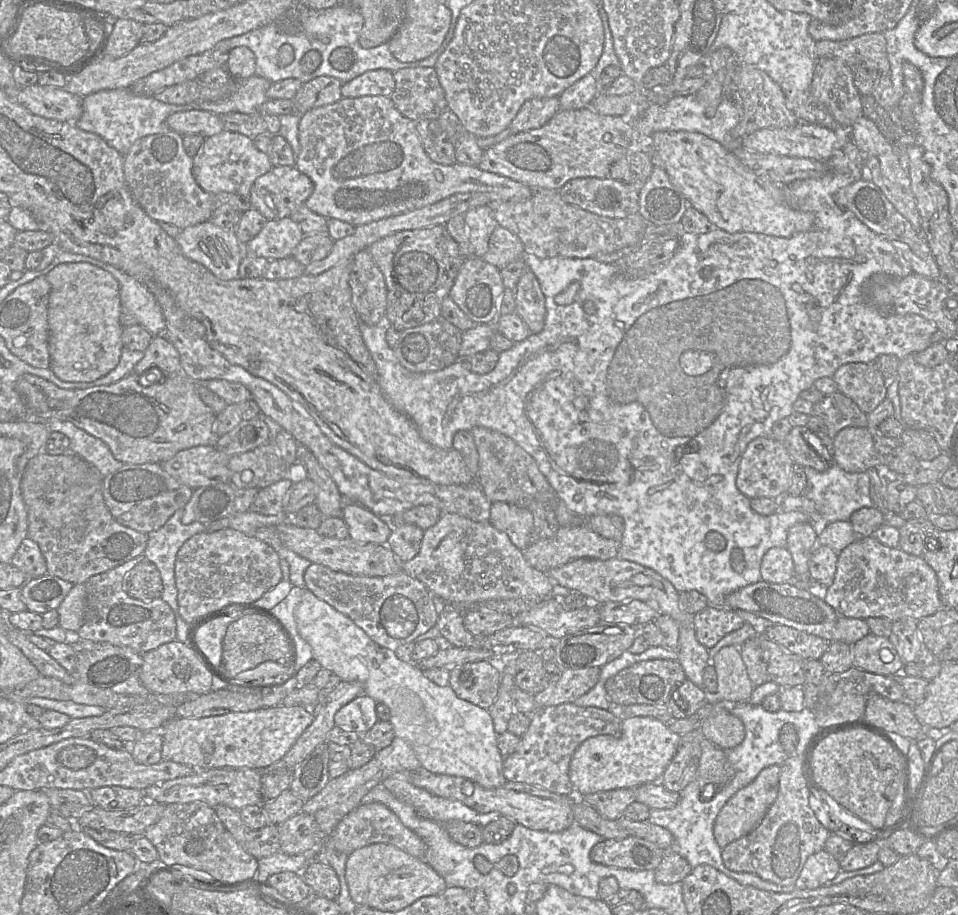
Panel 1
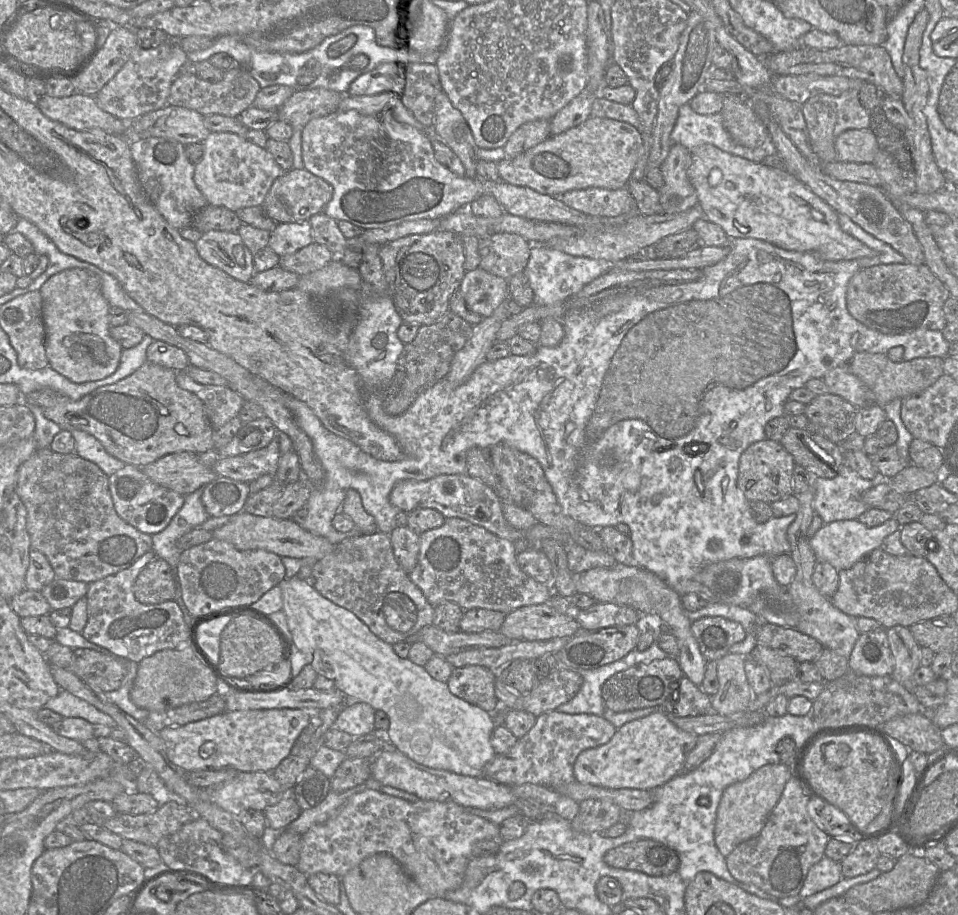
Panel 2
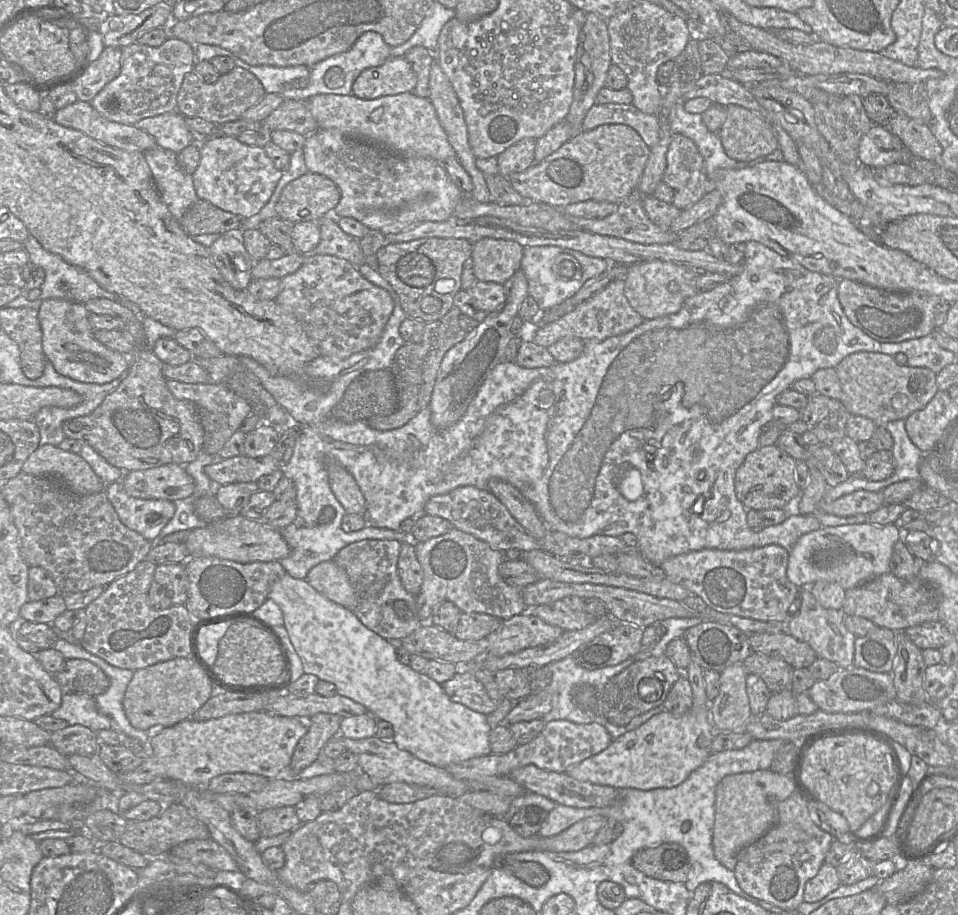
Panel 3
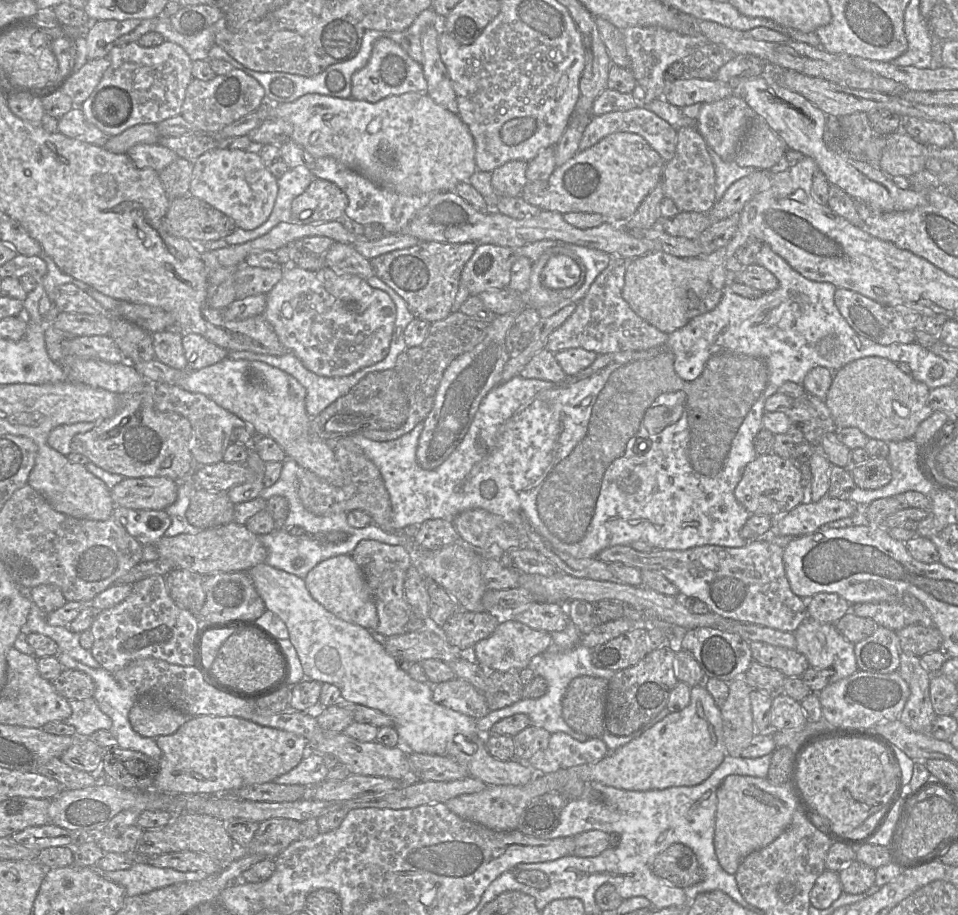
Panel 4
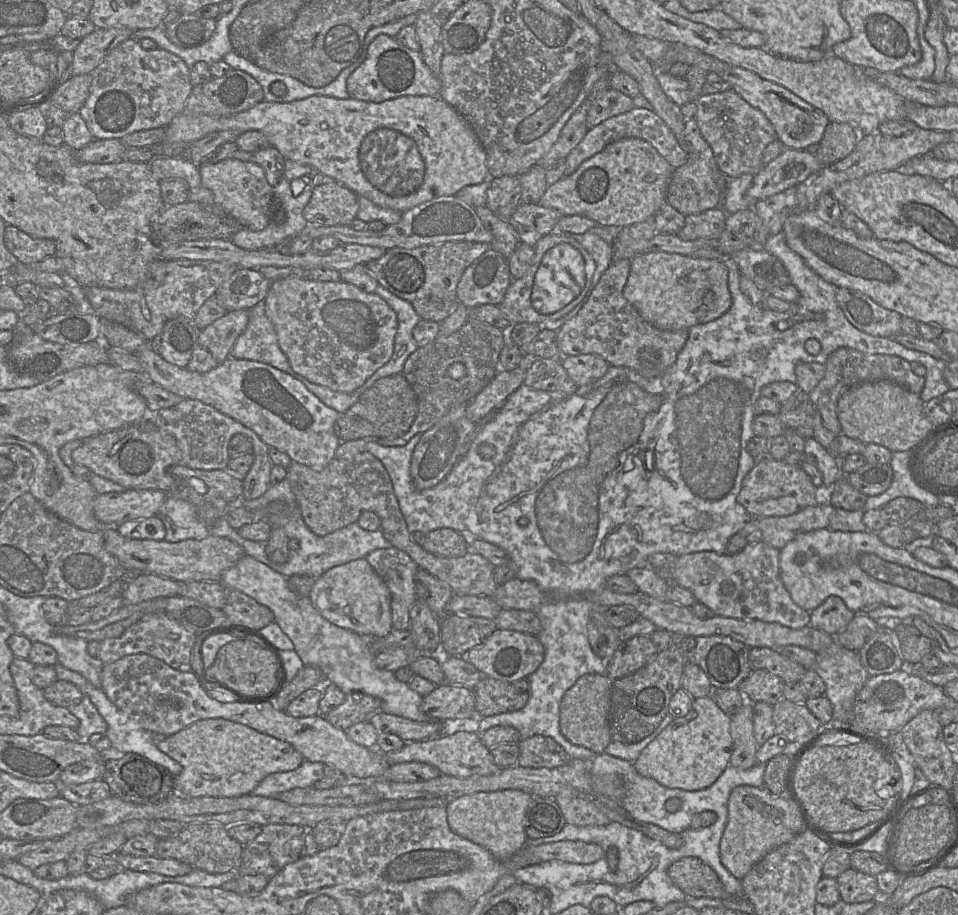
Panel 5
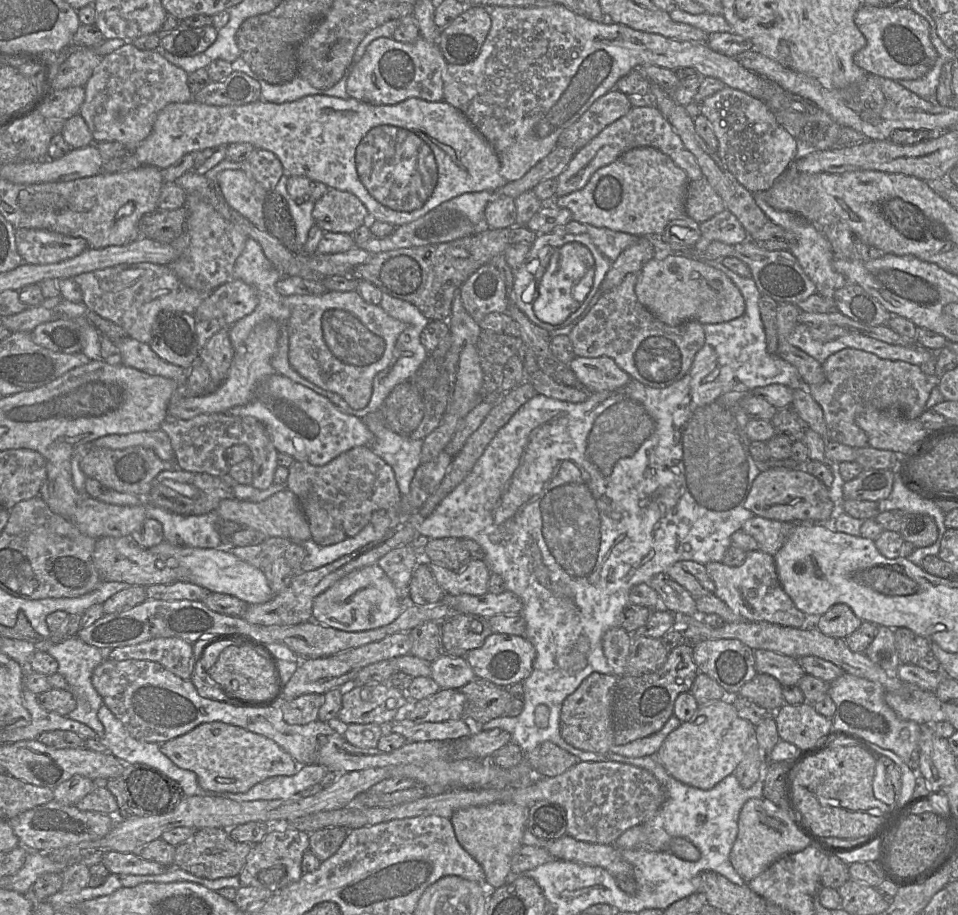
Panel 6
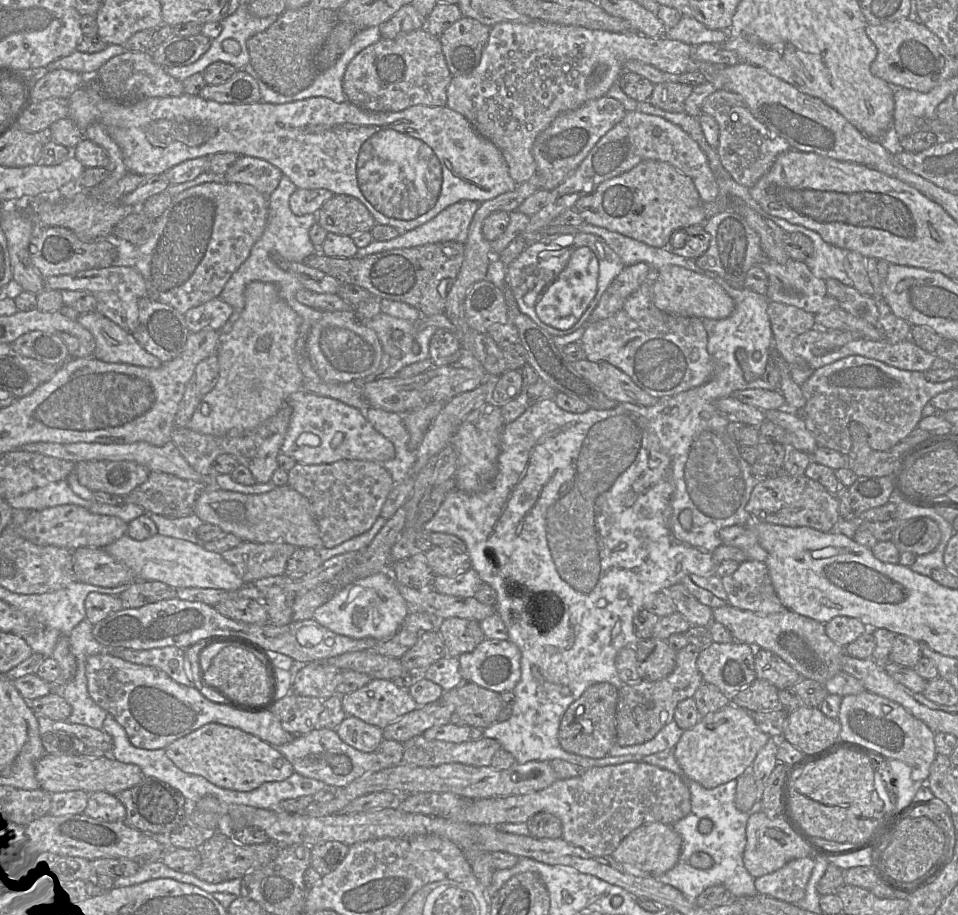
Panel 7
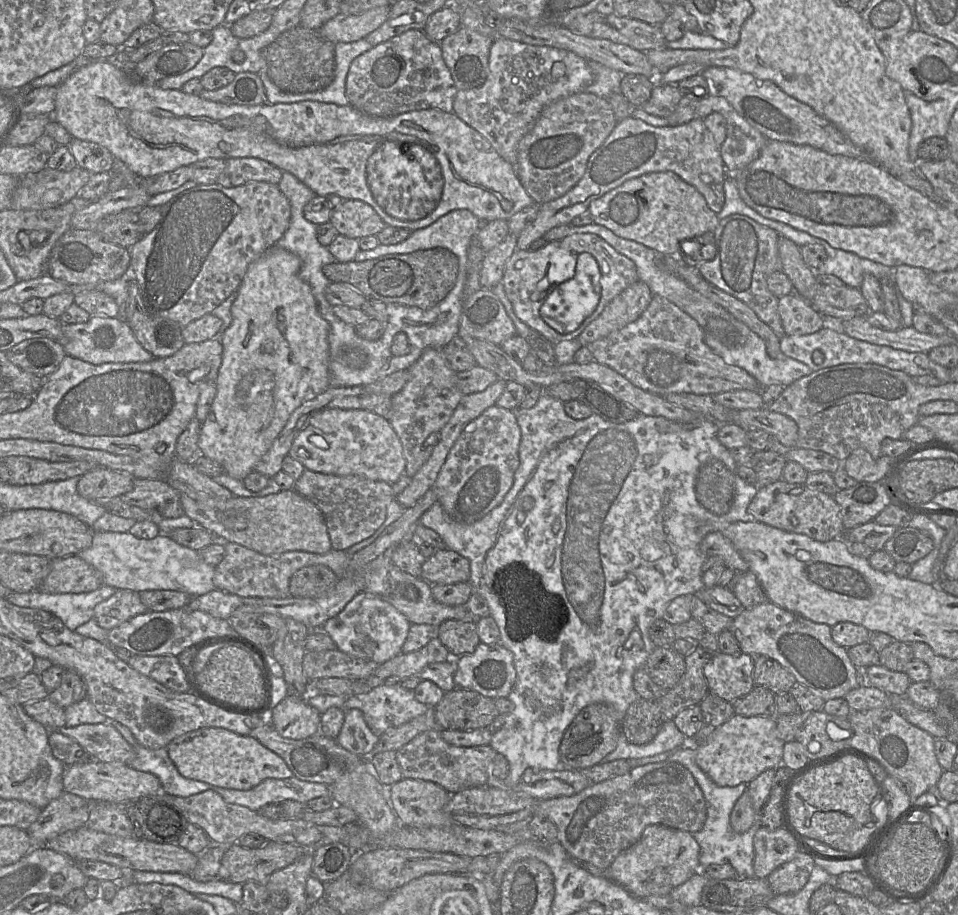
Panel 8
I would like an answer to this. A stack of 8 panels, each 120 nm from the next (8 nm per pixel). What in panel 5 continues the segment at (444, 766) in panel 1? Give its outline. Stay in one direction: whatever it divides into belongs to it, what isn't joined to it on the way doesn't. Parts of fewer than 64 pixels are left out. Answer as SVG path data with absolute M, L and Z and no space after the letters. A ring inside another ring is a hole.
M244 555L234 566L222 574L220 583L225 588L238 590L269 608L274 615L274 622L279 625L292 641L294 651L300 657L303 665L318 667L324 674L325 683L337 686L345 695L358 691L378 698L381 701L381 712L383 713L417 722L431 720L421 710L423 697L420 694L412 690L409 684L397 680L394 672L379 669L375 666L374 659L376 654L371 650L369 643L365 642L357 633L336 626L323 618L313 607L309 597L299 597L289 589L287 579L280 573L253 557Z

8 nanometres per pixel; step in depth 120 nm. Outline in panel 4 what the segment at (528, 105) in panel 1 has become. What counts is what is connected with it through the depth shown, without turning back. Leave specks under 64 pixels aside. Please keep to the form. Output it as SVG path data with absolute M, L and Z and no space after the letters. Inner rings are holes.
M513 160L491 172L491 184L496 196L521 196L527 183L526 169L529 162Z

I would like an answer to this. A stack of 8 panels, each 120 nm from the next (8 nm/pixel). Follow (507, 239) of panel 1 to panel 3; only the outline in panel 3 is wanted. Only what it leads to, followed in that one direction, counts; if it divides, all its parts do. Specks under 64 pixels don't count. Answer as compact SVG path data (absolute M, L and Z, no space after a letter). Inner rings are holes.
M483 238L473 243L471 264L478 281L504 284L521 268L524 247L514 240Z

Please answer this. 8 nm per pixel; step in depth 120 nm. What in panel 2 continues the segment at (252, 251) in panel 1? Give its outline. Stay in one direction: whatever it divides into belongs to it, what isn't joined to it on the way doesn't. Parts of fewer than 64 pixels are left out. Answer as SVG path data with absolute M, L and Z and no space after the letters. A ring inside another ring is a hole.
M308 220L293 223L278 223L271 232L268 247L280 257L302 249L313 242Z

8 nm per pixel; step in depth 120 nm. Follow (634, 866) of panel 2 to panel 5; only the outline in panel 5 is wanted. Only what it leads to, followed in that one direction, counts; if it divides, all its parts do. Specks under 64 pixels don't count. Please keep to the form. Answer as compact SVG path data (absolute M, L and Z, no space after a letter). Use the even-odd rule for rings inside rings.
M687 856L679 859L669 867L668 875L689 899L730 898L716 872L699 858Z

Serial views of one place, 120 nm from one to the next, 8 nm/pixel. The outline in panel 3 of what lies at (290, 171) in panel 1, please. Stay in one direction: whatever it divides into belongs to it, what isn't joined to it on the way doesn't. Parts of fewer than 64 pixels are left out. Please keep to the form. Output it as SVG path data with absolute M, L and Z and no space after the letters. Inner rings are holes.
M309 171L284 187L276 204L277 217L292 224L320 221L325 216L332 215L332 211L339 200L339 188L331 179L322 174Z

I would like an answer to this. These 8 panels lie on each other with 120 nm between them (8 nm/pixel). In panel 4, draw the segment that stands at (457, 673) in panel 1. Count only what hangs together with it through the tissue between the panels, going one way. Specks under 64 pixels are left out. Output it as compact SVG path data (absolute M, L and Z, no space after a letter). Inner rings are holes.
M458 678L433 685L432 699L475 720L486 716L490 711L484 694L468 681Z

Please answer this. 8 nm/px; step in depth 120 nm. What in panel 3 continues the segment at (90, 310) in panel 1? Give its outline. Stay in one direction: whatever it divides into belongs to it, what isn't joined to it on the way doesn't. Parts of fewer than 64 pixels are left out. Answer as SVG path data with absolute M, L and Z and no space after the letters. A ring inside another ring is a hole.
M56 298L44 300L38 310L43 352L59 374L82 383L106 384L127 373L130 360L95 338L89 315L82 303Z

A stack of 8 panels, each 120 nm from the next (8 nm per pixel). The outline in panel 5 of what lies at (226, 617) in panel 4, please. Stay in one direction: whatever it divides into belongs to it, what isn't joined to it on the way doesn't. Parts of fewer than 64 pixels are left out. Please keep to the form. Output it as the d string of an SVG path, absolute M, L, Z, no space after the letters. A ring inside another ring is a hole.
M227 589L227 601L221 610L231 623L259 633L263 627L275 621L269 608L234 589Z

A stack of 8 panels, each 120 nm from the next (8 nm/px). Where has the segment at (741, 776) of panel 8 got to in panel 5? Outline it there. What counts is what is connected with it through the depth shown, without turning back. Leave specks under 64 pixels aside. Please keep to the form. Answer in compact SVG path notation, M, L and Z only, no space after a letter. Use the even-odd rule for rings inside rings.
M700 697L693 700L690 712L684 717L677 717L641 752L639 757L633 762L636 771L644 777L653 778L667 788L679 788L686 791L697 791L710 787L730 765L730 758L733 750L733 740L730 734L730 716L723 712L711 697Z

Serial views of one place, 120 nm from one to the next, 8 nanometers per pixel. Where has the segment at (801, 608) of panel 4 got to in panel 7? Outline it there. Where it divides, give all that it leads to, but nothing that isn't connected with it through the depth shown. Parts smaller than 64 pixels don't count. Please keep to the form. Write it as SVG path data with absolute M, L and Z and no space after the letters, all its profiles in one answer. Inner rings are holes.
M745 560L733 574L721 578L729 605L760 615L781 612L782 605L765 563Z

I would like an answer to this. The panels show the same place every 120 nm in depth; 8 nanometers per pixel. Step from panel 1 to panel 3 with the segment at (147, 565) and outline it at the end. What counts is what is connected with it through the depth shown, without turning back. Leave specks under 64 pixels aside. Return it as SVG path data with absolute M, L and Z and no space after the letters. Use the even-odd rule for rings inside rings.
M184 563L158 565L147 594L148 603L154 609L185 605L188 589L189 580Z

